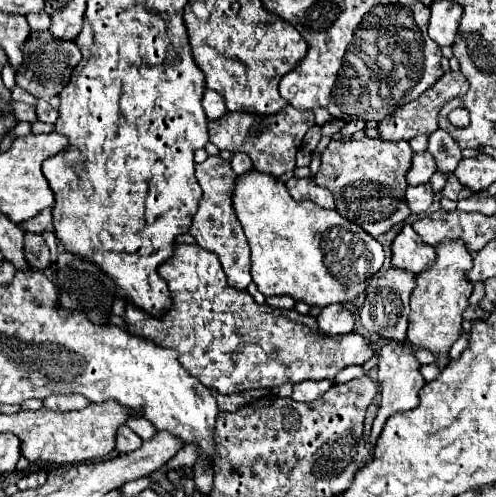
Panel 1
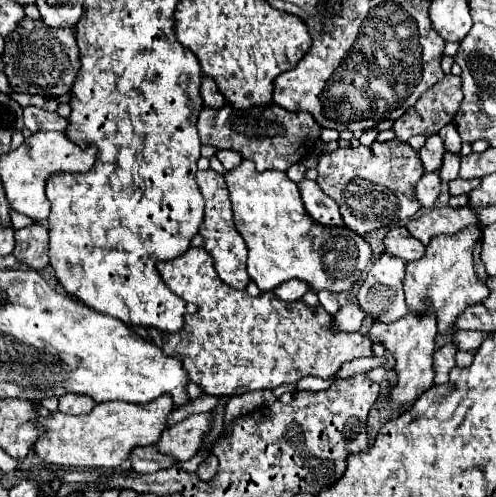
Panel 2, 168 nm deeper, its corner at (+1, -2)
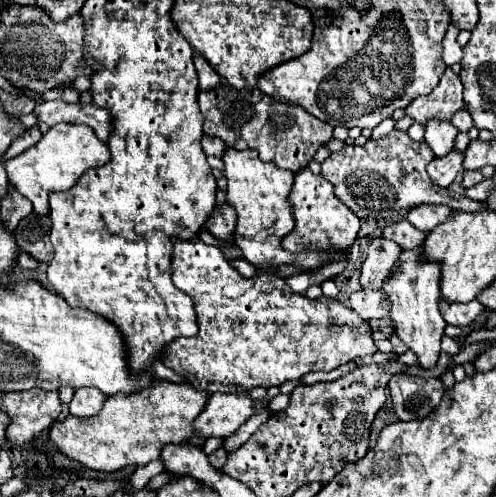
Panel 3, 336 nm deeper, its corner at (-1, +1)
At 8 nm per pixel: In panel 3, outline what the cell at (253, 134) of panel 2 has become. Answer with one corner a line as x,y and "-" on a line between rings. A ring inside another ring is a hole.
219,84
209,92
199,92
199,108
205,116
205,134
221,138
229,148
257,150
263,162
273,162
279,168
299,172
313,160
317,148
331,140
331,126
317,120
297,104
275,102
259,88
235,90

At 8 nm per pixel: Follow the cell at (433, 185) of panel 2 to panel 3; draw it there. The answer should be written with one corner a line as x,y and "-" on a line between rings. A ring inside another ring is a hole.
449,152
445,158
435,158
433,162
429,162
427,174
435,186
447,188
455,180
455,176
461,172
463,168
461,164
463,164
463,154

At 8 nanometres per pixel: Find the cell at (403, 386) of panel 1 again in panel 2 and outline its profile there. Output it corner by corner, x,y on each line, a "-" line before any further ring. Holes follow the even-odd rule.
425,309
423,313
409,311
405,317
393,323
375,321
369,331
373,341
383,343
383,347
393,353
395,357
395,373
397,373
397,387
391,389
389,403
393,411
399,411
399,405
411,405
421,393
425,393
433,385
433,351
435,351
435,335
437,335
437,321
435,311

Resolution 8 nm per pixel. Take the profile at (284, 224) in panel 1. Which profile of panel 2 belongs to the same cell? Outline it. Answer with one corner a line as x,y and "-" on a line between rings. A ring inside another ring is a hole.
243,159
235,169
225,171
225,183
231,193
237,231
241,233
249,249
247,273
261,291
273,291
287,279
305,279
313,291
329,289
329,291
341,293
341,291
353,289
353,285
359,281
363,273
361,269
365,269
371,261
371,247
361,235
351,233
351,229
347,227
323,227
311,221
301,203
297,185
283,171
259,173
253,161

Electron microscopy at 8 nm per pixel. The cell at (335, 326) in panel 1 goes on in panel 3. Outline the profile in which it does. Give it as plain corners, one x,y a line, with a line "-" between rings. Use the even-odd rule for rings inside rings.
359,290
351,294
351,310
357,312
363,320
373,320
373,318
385,318
387,316
387,306
383,290

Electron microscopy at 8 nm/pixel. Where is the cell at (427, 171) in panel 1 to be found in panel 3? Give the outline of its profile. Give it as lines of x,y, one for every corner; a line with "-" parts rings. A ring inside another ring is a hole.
431,120
425,126
425,142
435,152
437,158
449,154
453,150
453,140
457,136
457,128
451,126
451,122
437,122

